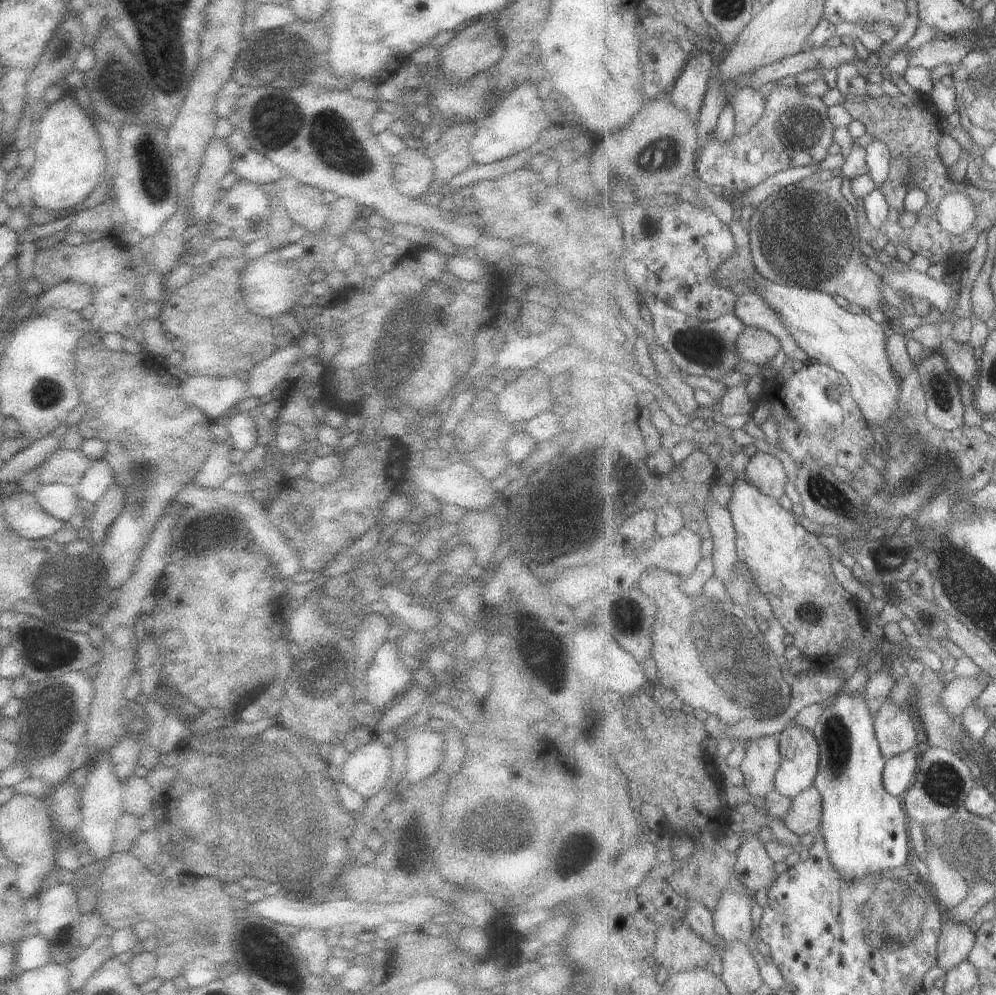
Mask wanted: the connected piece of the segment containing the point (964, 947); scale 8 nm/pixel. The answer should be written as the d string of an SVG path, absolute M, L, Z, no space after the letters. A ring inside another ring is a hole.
M949 919L939 940L939 966L946 973L969 958L977 943L977 932L970 924Z

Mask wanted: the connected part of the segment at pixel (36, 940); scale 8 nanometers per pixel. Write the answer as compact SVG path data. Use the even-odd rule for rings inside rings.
M37 931L36 936L26 938L17 950L16 968L18 972L40 969L50 962L53 962L51 943Z

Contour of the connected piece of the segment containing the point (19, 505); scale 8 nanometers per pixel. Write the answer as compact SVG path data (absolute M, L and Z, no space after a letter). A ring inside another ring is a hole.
M14 493L2 500L7 524L20 537L31 540L46 539L65 526L64 521L40 507L34 493Z

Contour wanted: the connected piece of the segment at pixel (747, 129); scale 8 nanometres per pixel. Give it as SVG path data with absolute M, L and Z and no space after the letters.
M761 88L742 89L734 98L732 106L737 111L734 126L736 133L750 133L752 128L764 117L767 110L768 98Z

